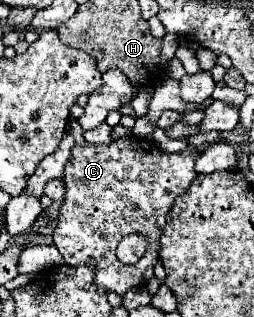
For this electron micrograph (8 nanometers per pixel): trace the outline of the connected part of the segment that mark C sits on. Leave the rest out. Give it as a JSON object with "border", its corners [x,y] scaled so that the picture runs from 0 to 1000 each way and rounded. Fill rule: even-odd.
{"border":[[[488,432],[441,445],[433,457],[291,457],[283,495],[252,533],[252,584],[260,621],[228,678],[228,710],[213,722],[213,773],[228,779],[252,830],[268,836],[370,836],[378,842],[378,905],[417,912],[425,924],[488,931],[504,912],[575,905],[575,893],[606,874],[606,836],[630,823],[630,748],[654,710],[654,678],[677,653],[677,634],[740,596],[756,565],[780,552],[764,533],[787,476],[772,464],[740,464],[717,483],[654,483],[614,445],[551,438],[551,432]],[[559,735],[583,748],[583,785],[567,811],[535,836],[488,836],[457,811],[457,779],[488,741]]]}

